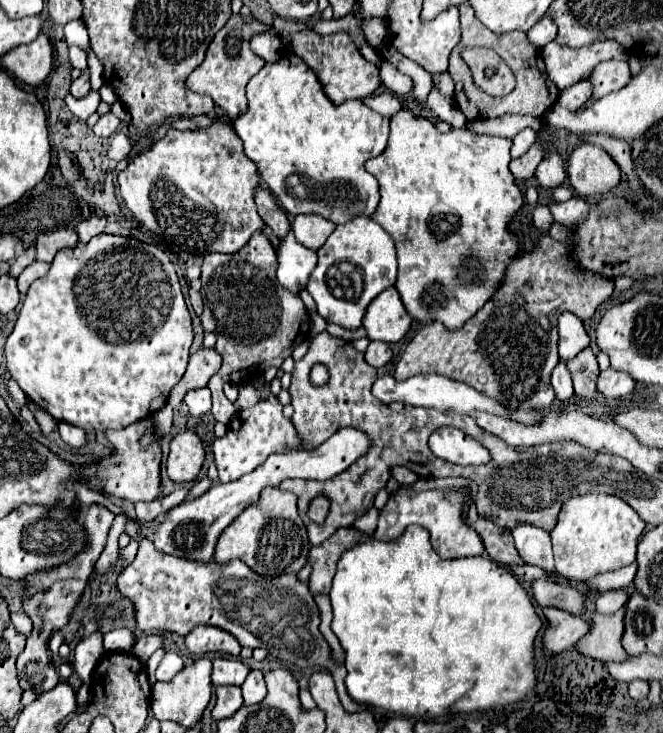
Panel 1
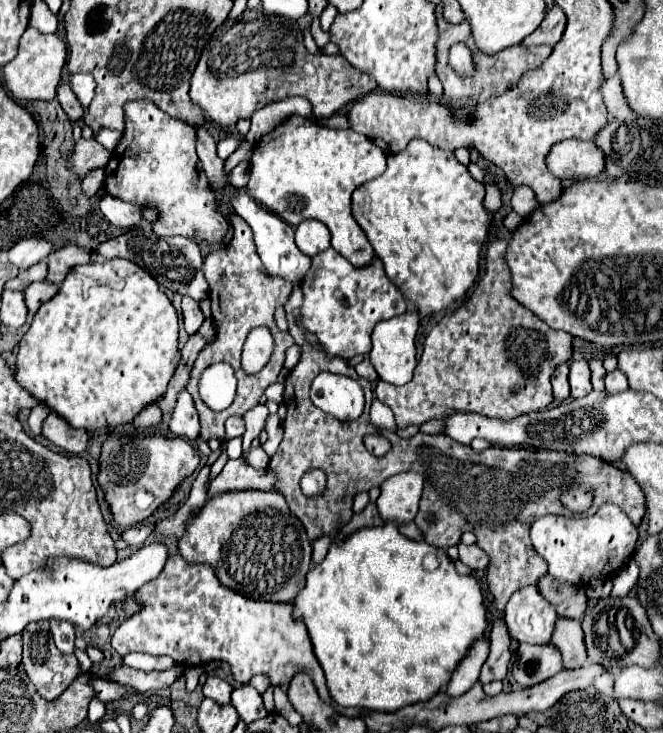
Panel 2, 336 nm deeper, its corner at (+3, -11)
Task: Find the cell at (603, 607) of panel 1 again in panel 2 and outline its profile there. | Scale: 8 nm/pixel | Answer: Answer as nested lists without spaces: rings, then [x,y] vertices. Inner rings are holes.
[[[634,559],[626,561],[622,565],[622,571],[616,571],[612,575],[612,583],[614,583],[614,589],[612,589],[612,597],[624,597],[628,595],[628,591],[634,587],[638,579],[638,565],[634,563]]]

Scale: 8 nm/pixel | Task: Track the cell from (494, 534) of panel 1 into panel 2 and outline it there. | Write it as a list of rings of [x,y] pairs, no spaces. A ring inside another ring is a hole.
[[[462,541],[458,543],[458,551],[460,551],[460,561],[470,567],[470,569],[486,569],[488,567],[488,557],[484,555],[484,551],[478,545],[464,545]]]

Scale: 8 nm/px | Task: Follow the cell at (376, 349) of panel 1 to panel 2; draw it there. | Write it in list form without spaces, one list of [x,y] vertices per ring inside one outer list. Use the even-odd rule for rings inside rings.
[[[364,357],[364,361],[356,365],[356,373],[358,373],[360,377],[368,379],[370,383],[376,383],[376,381],[378,381],[378,373],[376,373],[376,369],[372,367],[372,363],[370,363],[368,357]]]

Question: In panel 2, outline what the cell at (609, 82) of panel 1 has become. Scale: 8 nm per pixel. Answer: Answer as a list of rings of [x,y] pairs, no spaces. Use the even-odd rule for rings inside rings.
[[[618,75],[604,81],[602,93],[604,93],[604,103],[608,107],[610,117],[620,119],[620,121],[628,121],[634,117],[634,113],[630,111],[630,105],[626,103],[626,95],[622,91],[622,83],[620,83]]]

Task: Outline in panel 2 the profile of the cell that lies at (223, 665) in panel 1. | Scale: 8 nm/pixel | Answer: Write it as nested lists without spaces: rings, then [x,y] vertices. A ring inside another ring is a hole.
[[[208,675],[206,683],[204,683],[204,695],[206,697],[214,699],[218,705],[228,705],[230,693],[232,693],[232,685],[228,681],[224,681],[218,675]]]

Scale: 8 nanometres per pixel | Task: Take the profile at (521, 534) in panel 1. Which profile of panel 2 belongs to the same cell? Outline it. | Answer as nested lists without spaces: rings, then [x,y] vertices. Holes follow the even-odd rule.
[[[522,587],[506,605],[506,625],[510,637],[520,643],[548,645],[558,619],[554,607],[540,595],[538,587]]]

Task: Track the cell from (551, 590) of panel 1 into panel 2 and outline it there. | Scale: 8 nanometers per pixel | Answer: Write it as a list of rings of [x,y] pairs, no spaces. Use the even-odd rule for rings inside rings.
[[[558,619],[552,635],[552,643],[562,655],[564,669],[578,669],[586,663],[586,647],[584,647],[580,621]]]

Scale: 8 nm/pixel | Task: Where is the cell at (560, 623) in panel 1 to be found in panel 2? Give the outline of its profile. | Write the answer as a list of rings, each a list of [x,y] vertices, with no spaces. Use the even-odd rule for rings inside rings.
[[[520,645],[518,663],[514,663],[514,679],[522,687],[538,685],[562,671],[562,659],[554,645]]]

